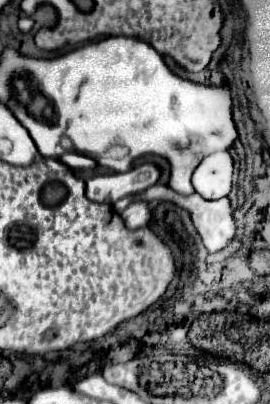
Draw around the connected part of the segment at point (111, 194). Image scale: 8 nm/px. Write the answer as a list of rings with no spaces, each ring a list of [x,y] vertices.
[[[140,164],[122,174],[92,176],[86,180],[86,196],[92,202],[114,204],[128,194],[138,194],[154,186],[158,182],[158,176],[160,176],[160,170],[152,164]]]

